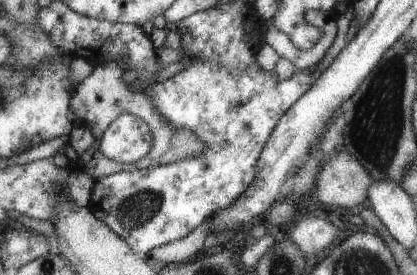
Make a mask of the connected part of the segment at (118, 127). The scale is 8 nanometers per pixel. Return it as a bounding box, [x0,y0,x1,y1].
[100,112,151,164]

